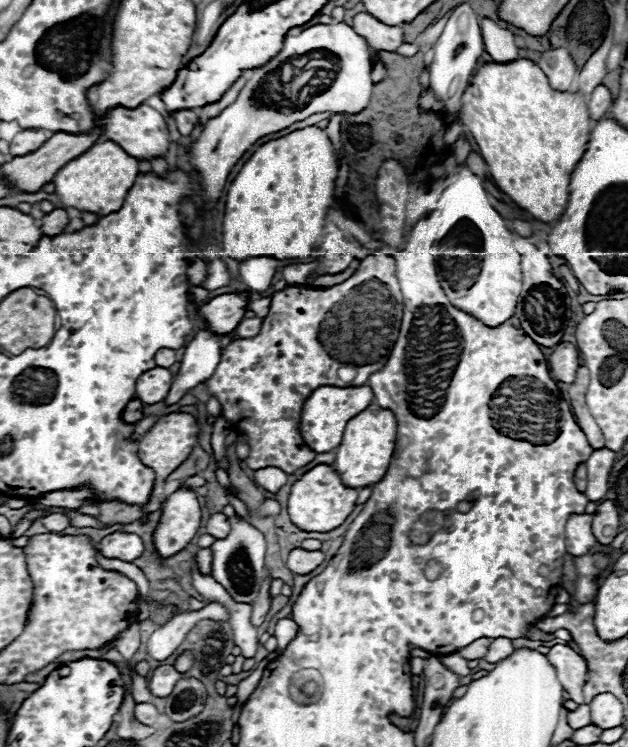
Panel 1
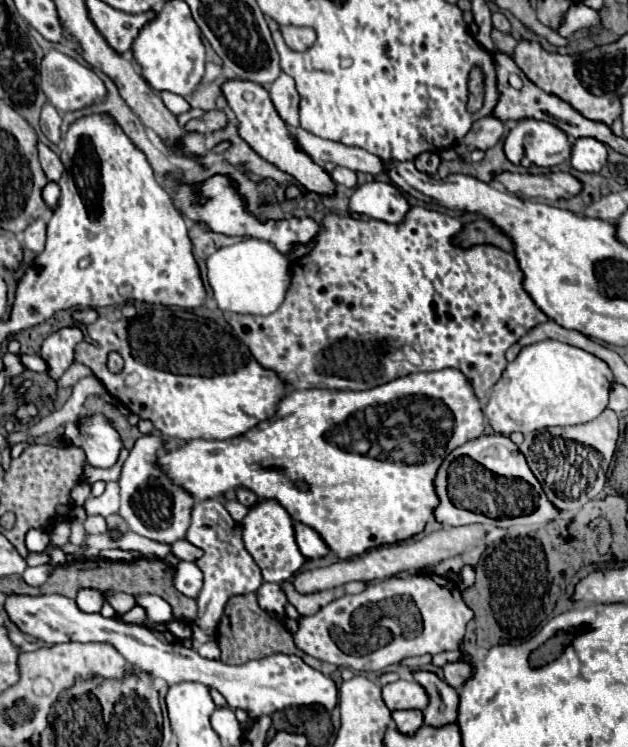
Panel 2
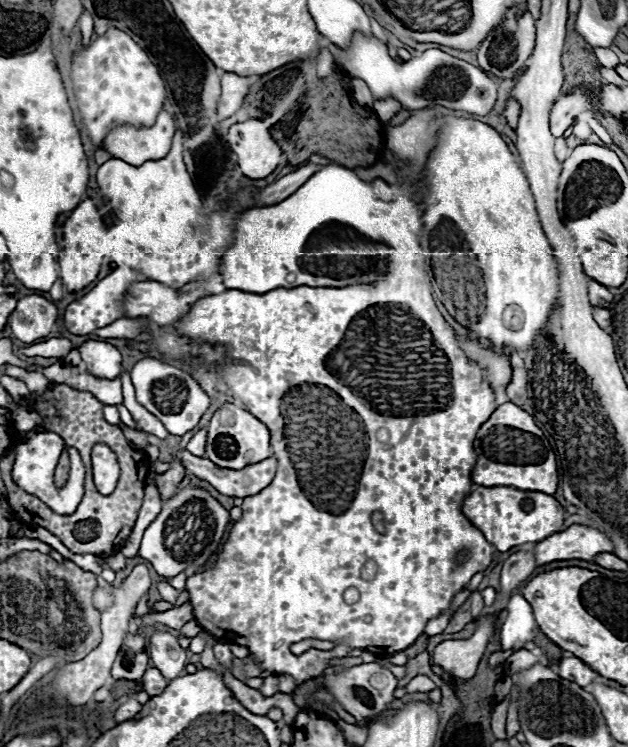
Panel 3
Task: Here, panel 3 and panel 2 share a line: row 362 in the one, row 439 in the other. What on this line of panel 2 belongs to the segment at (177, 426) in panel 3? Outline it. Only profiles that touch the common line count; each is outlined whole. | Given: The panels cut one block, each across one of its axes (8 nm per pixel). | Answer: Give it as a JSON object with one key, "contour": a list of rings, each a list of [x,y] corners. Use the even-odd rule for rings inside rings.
{"contour":[[[142,434],[134,448],[130,450],[122,474],[120,474],[120,510],[118,514],[128,522],[130,530],[136,534],[142,534],[156,542],[174,544],[176,540],[182,540],[186,536],[190,514],[196,504],[184,488],[176,488],[172,480],[168,480],[168,474],[162,468],[156,468],[156,460],[160,454],[166,452],[166,440],[160,434]]]}

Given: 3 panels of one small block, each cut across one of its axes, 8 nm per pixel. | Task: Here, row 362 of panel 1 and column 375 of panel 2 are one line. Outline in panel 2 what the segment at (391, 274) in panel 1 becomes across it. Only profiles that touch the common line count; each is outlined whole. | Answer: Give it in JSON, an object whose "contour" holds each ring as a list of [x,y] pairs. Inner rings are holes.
{"contour":[[[410,208],[408,216],[404,216],[404,220],[400,224],[384,224],[382,220],[356,220],[352,216],[338,216],[338,214],[326,214],[322,224],[320,224],[320,232],[314,240],[314,256],[312,250],[300,258],[294,258],[292,262],[292,284],[290,290],[286,294],[286,300],[280,304],[280,308],[268,316],[252,316],[252,314],[236,314],[236,312],[226,312],[224,318],[226,322],[234,328],[234,332],[238,334],[238,338],[250,348],[252,356],[264,366],[270,368],[274,372],[280,374],[280,378],[292,386],[292,388],[330,388],[330,390],[368,390],[380,384],[386,384],[398,376],[406,376],[412,372],[432,372],[432,370],[442,370],[442,368],[458,368],[462,370],[474,386],[476,396],[484,402],[488,390],[500,380],[504,368],[506,368],[506,350],[516,344],[530,328],[534,328],[536,324],[542,324],[548,320],[548,316],[536,308],[536,304],[532,302],[532,298],[526,294],[526,290],[522,288],[522,272],[518,268],[516,258],[510,252],[502,252],[496,246],[472,246],[468,250],[456,248],[450,244],[450,238],[454,234],[458,234],[462,230],[462,222],[448,216],[448,214],[440,214],[434,210],[426,210],[426,208]],[[408,342],[420,356],[422,356],[422,364],[420,366],[412,366],[410,362],[394,362],[388,364],[384,362],[384,352],[390,352],[392,348],[400,346]]]}

